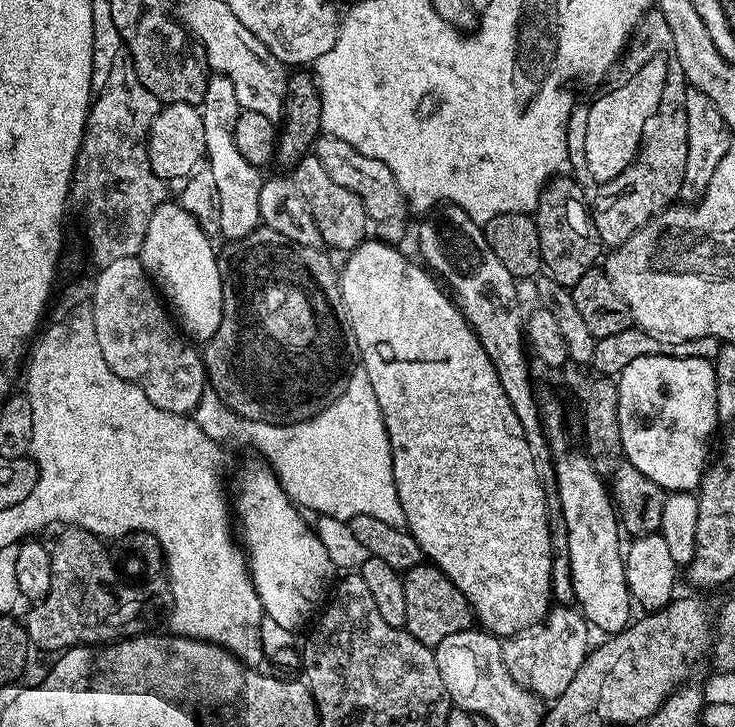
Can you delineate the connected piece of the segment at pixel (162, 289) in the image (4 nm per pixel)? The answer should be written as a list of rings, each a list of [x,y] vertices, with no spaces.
[[[165,202],[158,206],[154,218],[150,218],[150,226],[146,226],[146,238],[138,257],[161,297],[182,321],[183,331],[196,342],[207,342],[214,330],[218,330],[218,322],[222,322],[222,278],[218,274],[217,249],[212,244],[202,226],[179,202]]]

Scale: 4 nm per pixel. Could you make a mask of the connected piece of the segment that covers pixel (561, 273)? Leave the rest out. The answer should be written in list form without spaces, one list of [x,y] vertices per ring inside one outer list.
[[[561,174],[548,181],[540,195],[540,205],[535,210],[534,219],[540,239],[543,267],[550,273],[554,282],[571,290],[578,278],[597,267],[602,250],[600,236],[596,232],[589,207],[584,202],[584,191],[571,175]]]

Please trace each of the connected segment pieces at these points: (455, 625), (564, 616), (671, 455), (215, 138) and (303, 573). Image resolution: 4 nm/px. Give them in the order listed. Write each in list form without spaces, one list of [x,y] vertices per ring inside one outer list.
[[[421,562],[418,566],[403,573],[404,589],[406,590],[406,622],[404,627],[418,642],[435,646],[442,638],[450,638],[450,634],[458,634],[473,627],[474,613],[470,602],[454,586],[450,578],[441,568],[431,562]]]
[[[572,606],[549,607],[547,616],[536,627],[525,628],[501,643],[506,670],[510,670],[514,682],[551,702],[560,695],[562,682],[578,674],[578,666],[582,666],[584,657],[590,651],[588,632],[590,633],[590,625],[584,619],[583,612]]]
[[[643,356],[642,358],[634,358],[634,362],[630,362],[630,366],[626,366],[626,370],[620,372],[618,377],[618,426],[622,434],[623,459],[638,470],[642,470],[642,474],[646,474],[646,478],[650,478],[650,482],[654,482],[658,487],[664,489],[665,493],[695,493],[699,489],[700,479],[704,476],[706,465],[710,460],[708,457],[708,439],[711,438],[716,423],[718,423],[716,415],[716,370],[713,361],[703,360],[697,356],[687,356],[686,358]]]
[[[213,75],[209,79],[202,105],[204,129],[206,130],[206,167],[213,172],[214,179],[218,184],[221,203],[219,235],[229,241],[239,240],[240,237],[250,234],[262,224],[258,208],[262,183],[261,169],[246,162],[246,158],[242,158],[242,154],[238,154],[238,146],[234,142],[234,126],[238,122],[240,114],[241,108],[235,97],[234,86],[231,84],[230,78]]]
[[[259,463],[242,465],[240,473],[236,476],[234,516],[238,521],[238,536],[242,541],[248,571],[252,574],[252,581],[264,607],[265,617],[271,623],[273,620],[280,628],[300,628],[304,623],[307,625],[325,603],[330,592],[330,585],[333,583],[334,569],[330,562],[330,554],[326,554],[326,546],[322,546],[322,542],[316,536],[315,527],[309,521],[307,524],[300,517],[301,509],[293,504],[292,499],[286,494],[276,473],[268,467],[267,463]]]

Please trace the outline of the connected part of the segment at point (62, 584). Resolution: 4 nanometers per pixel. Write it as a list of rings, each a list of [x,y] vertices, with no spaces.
[[[65,527],[64,532],[56,540],[56,545],[51,545],[52,554],[52,582],[50,594],[35,605],[36,608],[26,619],[28,638],[33,645],[45,648],[48,652],[63,653],[65,650],[77,646],[104,646],[107,640],[113,642],[121,638],[139,637],[147,622],[148,607],[152,604],[152,592],[148,588],[139,588],[139,583],[126,582],[123,584],[121,573],[112,565],[108,552],[104,549],[105,541],[88,532],[85,528]]]

